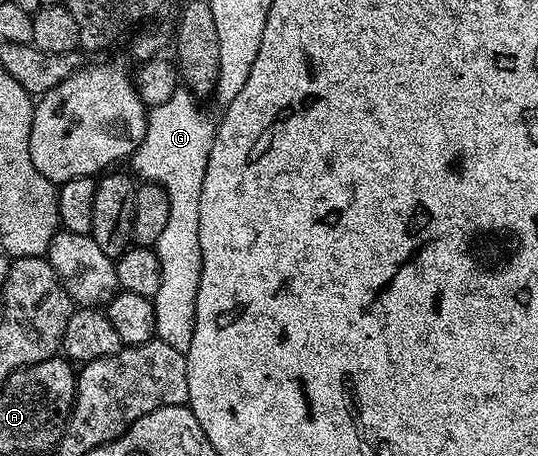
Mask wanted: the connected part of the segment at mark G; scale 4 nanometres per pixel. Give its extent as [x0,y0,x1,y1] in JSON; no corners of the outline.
[132,90,215,353]

